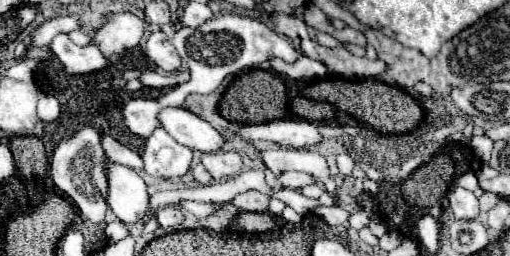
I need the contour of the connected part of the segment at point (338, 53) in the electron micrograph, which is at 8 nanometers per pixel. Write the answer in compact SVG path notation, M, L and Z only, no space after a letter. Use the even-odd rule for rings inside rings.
M309 37L301 39L301 51L311 59L321 61L329 73L337 73L341 77L377 77L385 71L385 63L381 59L369 61L367 57L355 57L345 47L327 49Z

